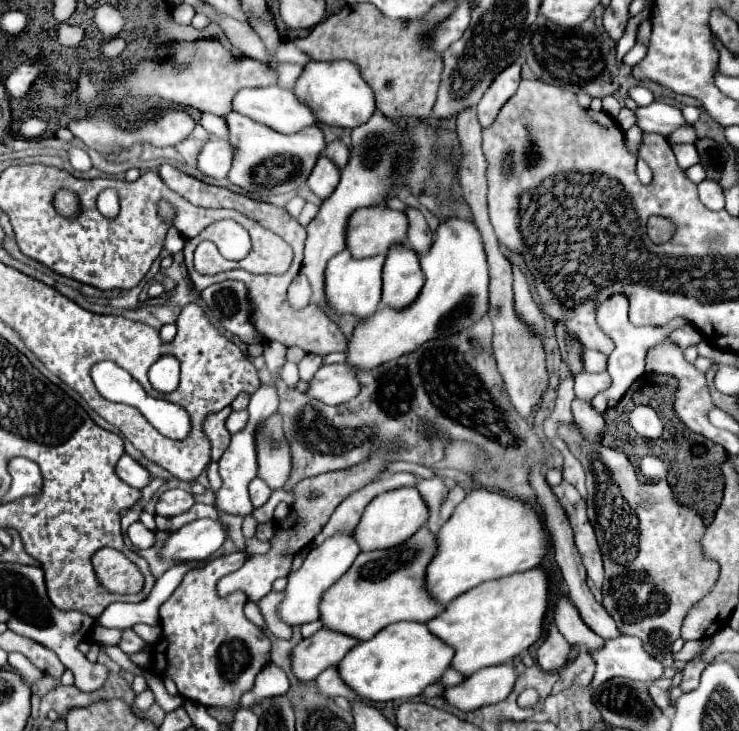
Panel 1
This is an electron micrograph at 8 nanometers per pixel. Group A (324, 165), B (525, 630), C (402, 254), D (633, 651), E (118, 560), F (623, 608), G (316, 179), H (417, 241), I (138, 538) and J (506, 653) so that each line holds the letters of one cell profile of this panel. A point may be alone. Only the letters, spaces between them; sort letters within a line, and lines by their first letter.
A G
B J
C
D
E
F
H
I

